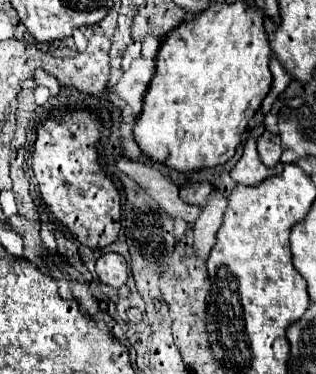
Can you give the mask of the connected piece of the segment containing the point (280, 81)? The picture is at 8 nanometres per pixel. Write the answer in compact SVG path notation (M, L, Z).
M274 54L271 56L269 67L273 81L270 92L261 104L261 109L264 114L267 114L271 110L273 103L279 98L280 94L287 88L291 81Z

